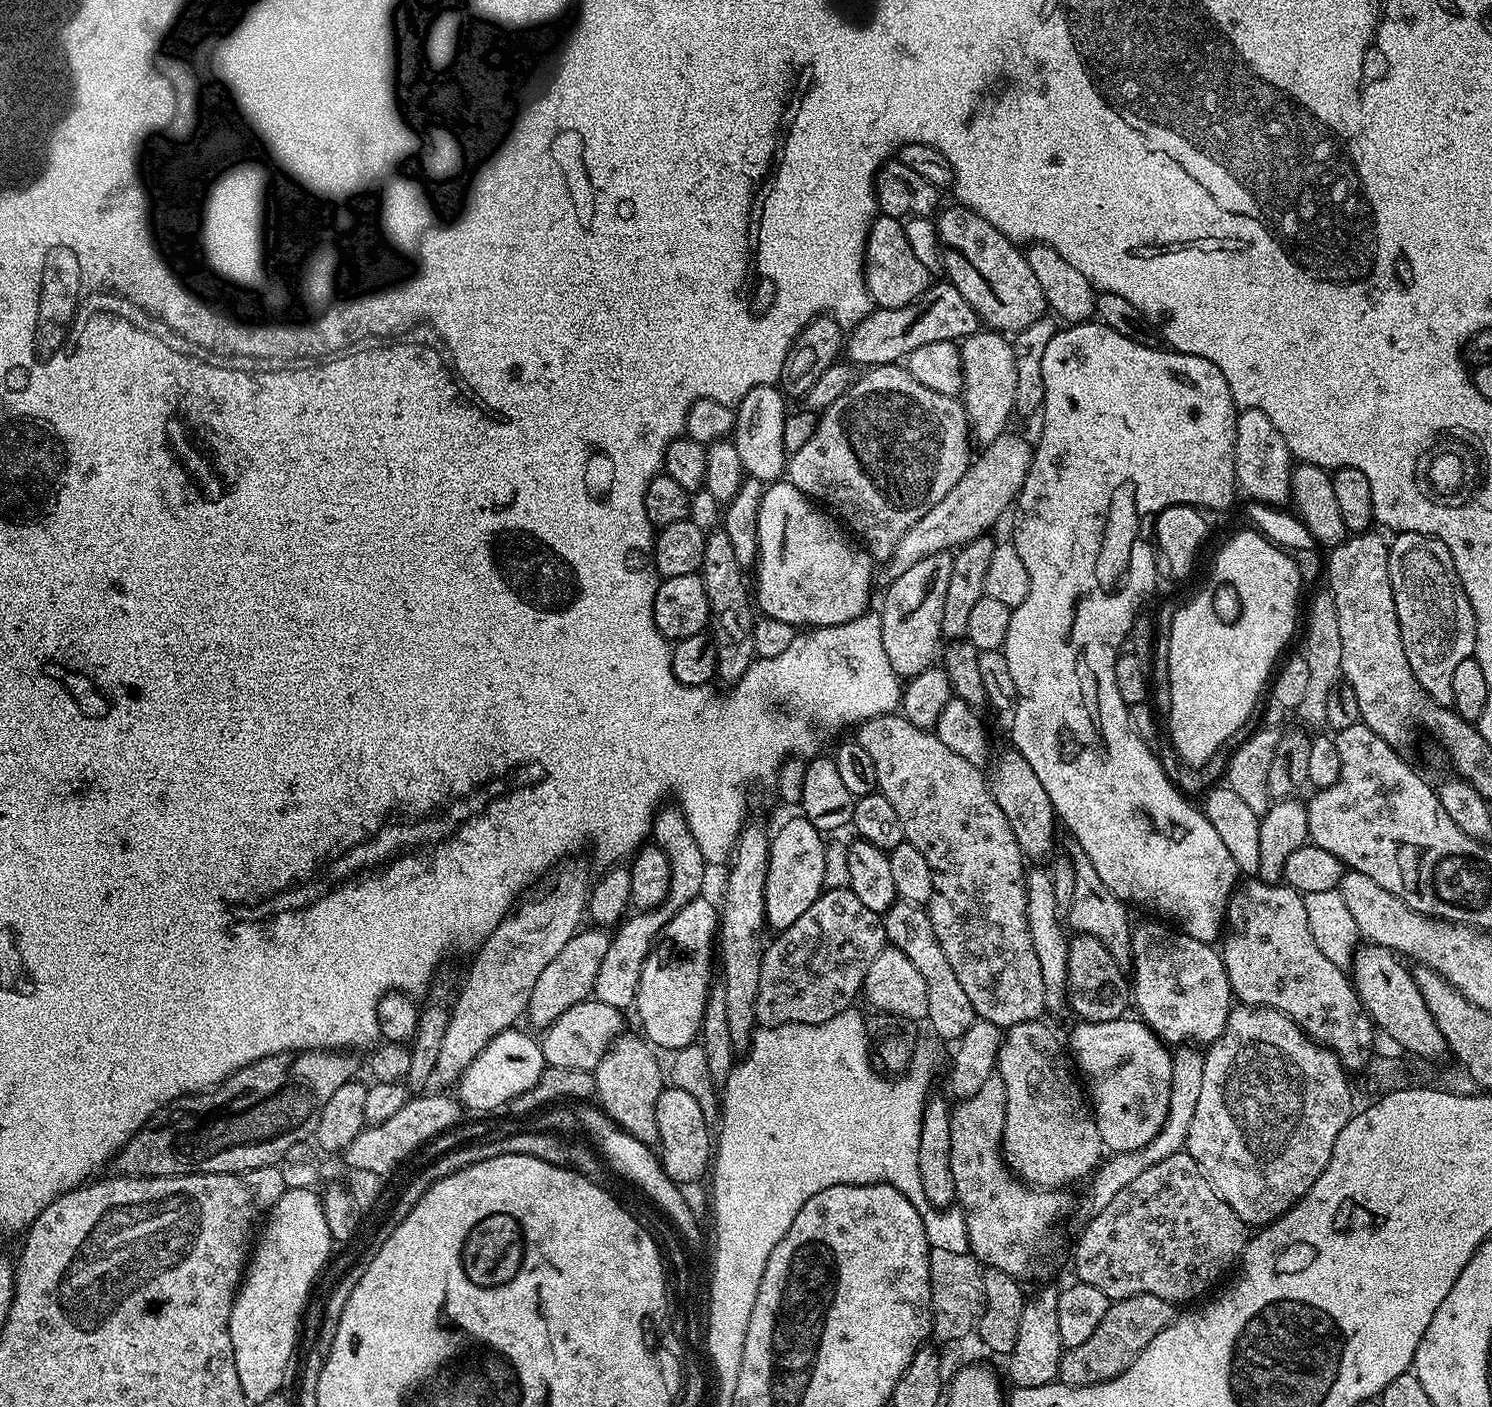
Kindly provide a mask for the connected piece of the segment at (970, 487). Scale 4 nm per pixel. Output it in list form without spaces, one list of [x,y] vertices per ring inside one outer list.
[[[1012,430],[1005,431],[1003,436],[985,445],[981,451],[984,453],[969,463],[966,474],[956,483],[954,490],[950,490],[950,494],[946,494],[938,506],[926,510],[926,514],[922,514],[922,518],[918,518],[918,522],[906,530],[902,542],[898,542],[894,554],[883,565],[885,581],[890,582],[906,574],[914,562],[922,562],[922,558],[930,554],[959,550],[974,538],[991,533],[1000,515],[1015,505],[1026,482],[1033,451],[1033,445],[1015,436]]]

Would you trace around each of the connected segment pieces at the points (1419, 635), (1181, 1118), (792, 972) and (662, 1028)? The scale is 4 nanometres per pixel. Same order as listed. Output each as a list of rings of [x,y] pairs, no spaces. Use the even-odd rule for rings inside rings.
[[[1398,532],[1388,545],[1388,569],[1406,662],[1410,662],[1414,678],[1418,678],[1418,684],[1426,690],[1428,697],[1443,708],[1451,708],[1454,702],[1454,670],[1460,663],[1473,659],[1476,650],[1476,615],[1458,578],[1458,570],[1454,570],[1454,558],[1438,538],[1417,532]]]
[[[1180,1046],[1172,1052],[1172,1073],[1170,1074],[1170,1104],[1166,1110],[1166,1120],[1162,1122],[1162,1130],[1146,1142],[1138,1150],[1118,1152],[1109,1155],[1101,1163],[1100,1167],[1092,1173],[1088,1188],[1089,1213],[1095,1214],[1106,1210],[1114,1194],[1125,1186],[1130,1186],[1138,1174],[1150,1170],[1157,1162],[1170,1158],[1170,1154],[1178,1154],[1185,1151],[1188,1135],[1190,1134],[1190,1121],[1194,1118],[1194,1106],[1198,1106],[1198,1093],[1202,1087],[1202,1066],[1204,1065],[1204,1052],[1196,1046]],[[1109,1159],[1109,1160],[1108,1160]]]
[[[837,886],[829,888],[820,893],[818,899],[814,902],[814,906],[810,906],[810,910],[806,910],[806,914],[802,914],[802,918],[798,918],[798,922],[794,922],[794,926],[786,926],[779,929],[775,933],[776,936],[767,941],[764,957],[762,958],[762,974],[758,978],[758,998],[756,999],[756,1023],[761,1028],[773,1028],[774,1026],[782,1026],[783,1024],[821,1024],[830,1018],[834,1018],[838,1014],[849,1011],[853,1007],[852,999],[857,995],[861,995],[864,987],[864,979],[870,970],[874,958],[878,958],[878,954],[882,954],[882,950],[889,943],[888,935],[884,929],[883,915],[875,913],[869,907],[864,906],[860,899],[852,893],[846,886]]]
[[[704,894],[694,902],[686,902],[686,906],[682,906],[682,910],[666,922],[662,934],[656,939],[642,966],[634,1013],[644,1027],[642,1032],[648,1043],[657,1049],[679,1050],[699,1037],[708,990],[714,983],[712,962],[714,966],[714,945],[717,940],[718,908]]]

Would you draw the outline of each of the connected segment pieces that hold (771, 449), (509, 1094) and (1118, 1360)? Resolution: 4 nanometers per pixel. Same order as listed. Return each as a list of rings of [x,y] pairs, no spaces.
[[[763,384],[750,390],[750,394],[742,397],[734,408],[734,443],[738,450],[738,458],[742,458],[742,466],[747,475],[765,482],[779,481],[786,472],[786,453],[783,446],[783,426],[786,417],[784,403],[786,400],[779,387]]]
[[[519,1027],[508,1028],[502,1034],[495,1036],[470,1062],[470,1066],[461,1074],[454,1092],[461,1105],[472,1112],[492,1112],[495,1108],[503,1109],[518,1094],[526,1094],[538,1078],[542,1078],[545,1070],[544,1055],[540,1049],[540,1040],[537,1037],[527,1036],[519,1032]]]
[[[1138,1294],[1125,1300],[1111,1301],[1094,1334],[1090,1334],[1082,1346],[1064,1349],[1064,1357],[1060,1359],[1059,1383],[1081,1388],[1118,1378],[1118,1374],[1125,1372],[1173,1319],[1174,1305],[1169,1300],[1154,1298],[1154,1294]]]

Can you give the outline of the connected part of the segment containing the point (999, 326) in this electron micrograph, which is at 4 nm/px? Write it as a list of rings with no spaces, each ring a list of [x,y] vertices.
[[[959,202],[953,203],[953,205],[953,208],[946,209],[947,207],[945,207],[935,217],[934,223],[942,249],[943,271],[945,273],[948,271],[947,279],[956,287],[958,294],[962,294],[962,298],[966,298],[966,302],[970,302],[970,306],[974,306],[981,321],[989,329],[1001,334],[1021,332],[1034,322],[1045,319],[1046,305],[1042,286],[1038,286],[1038,278],[1034,278],[1034,270],[1030,270],[1027,255],[1021,249],[1019,252],[1016,249],[1019,247],[1013,241],[1007,240],[994,226],[990,226],[990,222],[986,222],[986,218],[974,214],[974,210],[964,207]]]

